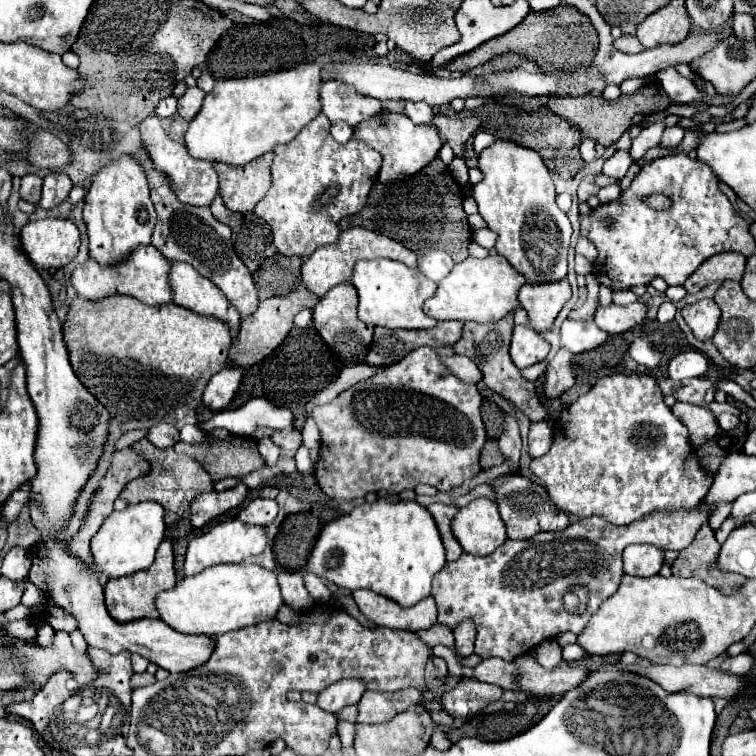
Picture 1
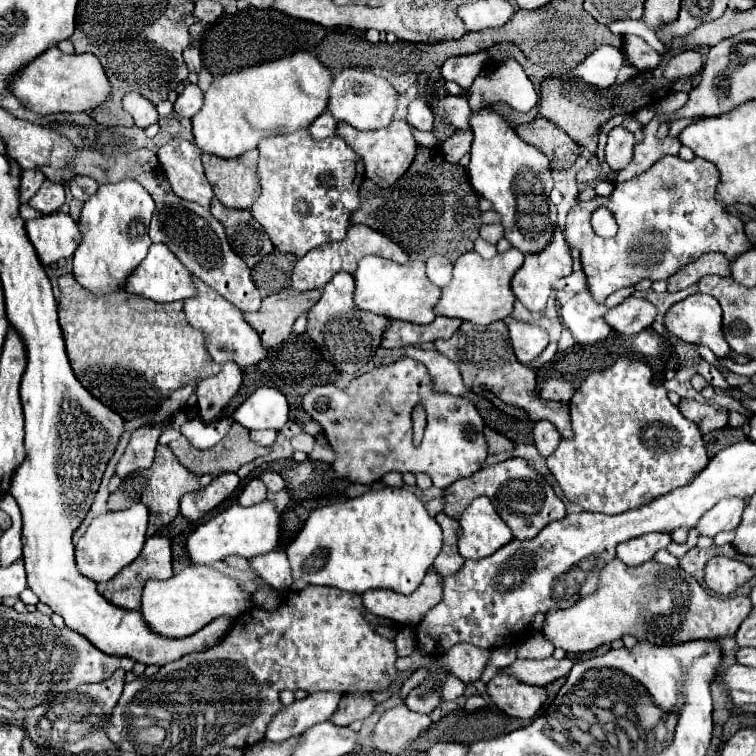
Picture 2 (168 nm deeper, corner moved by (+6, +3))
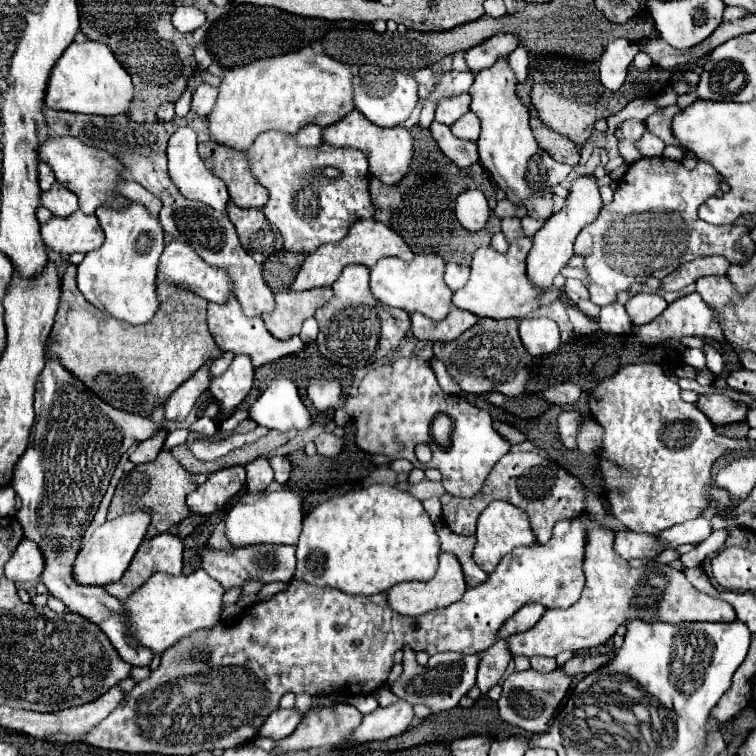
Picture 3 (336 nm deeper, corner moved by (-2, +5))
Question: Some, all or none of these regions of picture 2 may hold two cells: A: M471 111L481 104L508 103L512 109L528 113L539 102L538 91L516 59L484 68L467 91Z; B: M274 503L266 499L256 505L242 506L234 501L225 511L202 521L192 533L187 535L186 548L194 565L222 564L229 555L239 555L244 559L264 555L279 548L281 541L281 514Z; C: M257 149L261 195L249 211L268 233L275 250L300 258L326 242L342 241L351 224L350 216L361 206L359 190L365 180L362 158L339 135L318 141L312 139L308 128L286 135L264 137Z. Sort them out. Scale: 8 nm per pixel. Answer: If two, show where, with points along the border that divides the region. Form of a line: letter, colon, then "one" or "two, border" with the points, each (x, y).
A: one
B: one
C: one

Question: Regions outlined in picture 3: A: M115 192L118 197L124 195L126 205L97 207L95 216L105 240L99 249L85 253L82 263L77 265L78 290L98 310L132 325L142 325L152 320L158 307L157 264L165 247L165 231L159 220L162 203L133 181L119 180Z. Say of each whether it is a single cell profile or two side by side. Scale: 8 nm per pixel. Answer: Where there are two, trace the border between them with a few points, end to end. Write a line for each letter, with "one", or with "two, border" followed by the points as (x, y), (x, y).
A: two, border (125, 199), (139, 200), (158, 215)

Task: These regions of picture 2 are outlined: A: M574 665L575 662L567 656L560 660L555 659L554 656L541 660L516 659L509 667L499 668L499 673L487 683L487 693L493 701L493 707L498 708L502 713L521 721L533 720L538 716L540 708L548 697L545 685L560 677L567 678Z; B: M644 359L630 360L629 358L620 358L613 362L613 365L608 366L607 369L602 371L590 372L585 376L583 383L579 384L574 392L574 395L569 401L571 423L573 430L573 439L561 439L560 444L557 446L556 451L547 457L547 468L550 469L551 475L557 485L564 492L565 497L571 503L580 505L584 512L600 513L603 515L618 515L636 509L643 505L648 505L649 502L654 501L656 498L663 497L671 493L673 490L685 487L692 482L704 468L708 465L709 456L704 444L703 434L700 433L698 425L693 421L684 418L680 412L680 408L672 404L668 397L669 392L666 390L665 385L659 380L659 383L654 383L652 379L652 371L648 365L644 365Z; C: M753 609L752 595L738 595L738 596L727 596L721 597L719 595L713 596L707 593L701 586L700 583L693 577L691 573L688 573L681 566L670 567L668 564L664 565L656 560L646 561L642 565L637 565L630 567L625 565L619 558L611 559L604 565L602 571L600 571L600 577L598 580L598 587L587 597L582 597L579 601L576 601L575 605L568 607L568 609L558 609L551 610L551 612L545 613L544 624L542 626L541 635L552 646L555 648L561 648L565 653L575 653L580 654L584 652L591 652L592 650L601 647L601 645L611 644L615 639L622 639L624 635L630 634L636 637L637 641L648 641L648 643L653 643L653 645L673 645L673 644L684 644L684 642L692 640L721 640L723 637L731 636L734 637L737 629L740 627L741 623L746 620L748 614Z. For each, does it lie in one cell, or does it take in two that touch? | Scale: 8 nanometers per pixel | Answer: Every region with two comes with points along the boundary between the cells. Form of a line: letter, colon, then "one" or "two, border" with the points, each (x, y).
A: two, border (499, 673), (506, 672), (514, 675), (524, 683), (544, 686)
B: one
C: one

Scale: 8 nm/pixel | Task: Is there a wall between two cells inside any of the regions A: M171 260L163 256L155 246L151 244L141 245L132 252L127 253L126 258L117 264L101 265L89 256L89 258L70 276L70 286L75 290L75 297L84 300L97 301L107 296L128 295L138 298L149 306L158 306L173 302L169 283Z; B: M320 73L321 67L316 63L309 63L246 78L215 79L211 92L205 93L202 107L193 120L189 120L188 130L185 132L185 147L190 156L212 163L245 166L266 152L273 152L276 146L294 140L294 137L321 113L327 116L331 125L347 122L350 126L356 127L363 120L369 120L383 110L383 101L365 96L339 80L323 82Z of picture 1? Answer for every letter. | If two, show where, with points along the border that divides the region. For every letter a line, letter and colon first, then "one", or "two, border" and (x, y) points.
A: one
B: two, border (322, 81), (318, 90), (321, 112)

